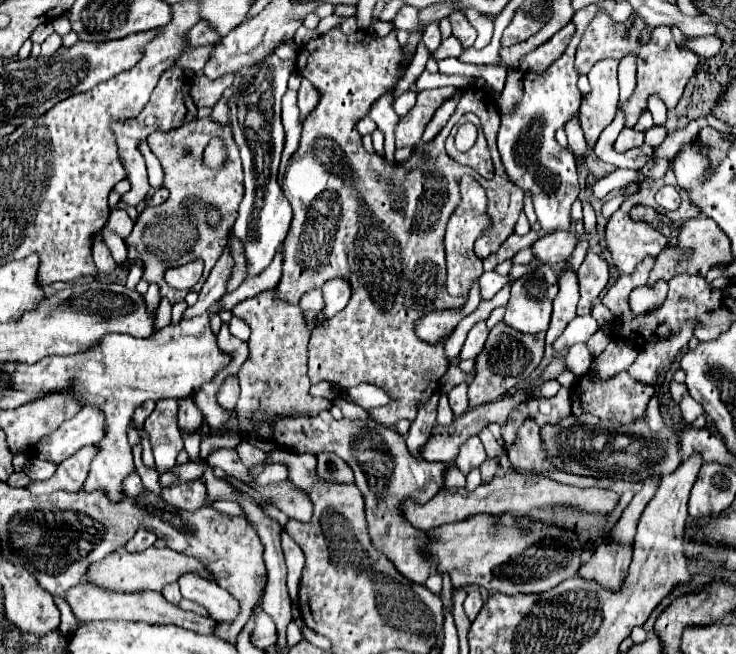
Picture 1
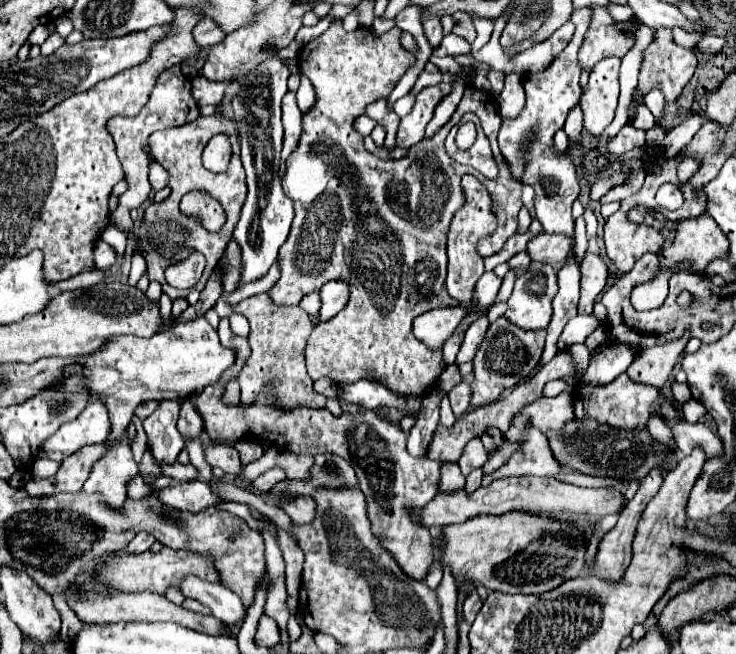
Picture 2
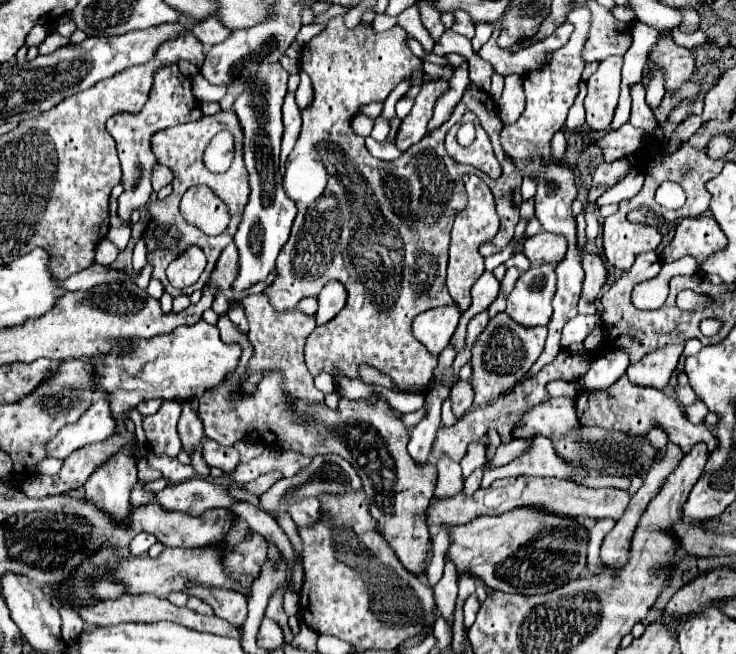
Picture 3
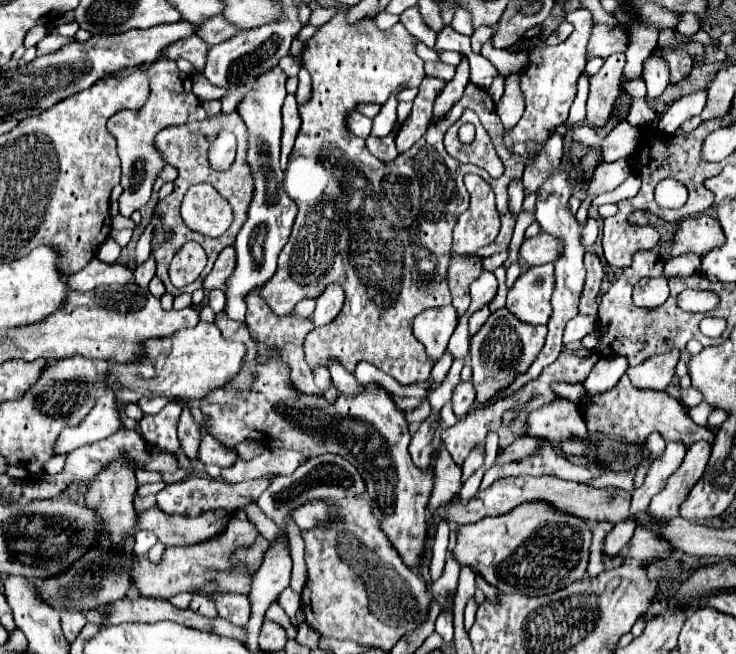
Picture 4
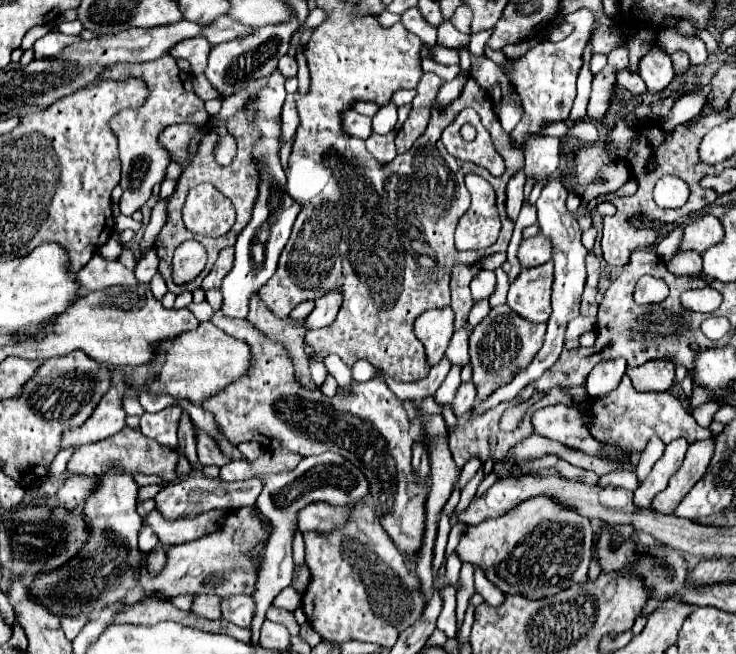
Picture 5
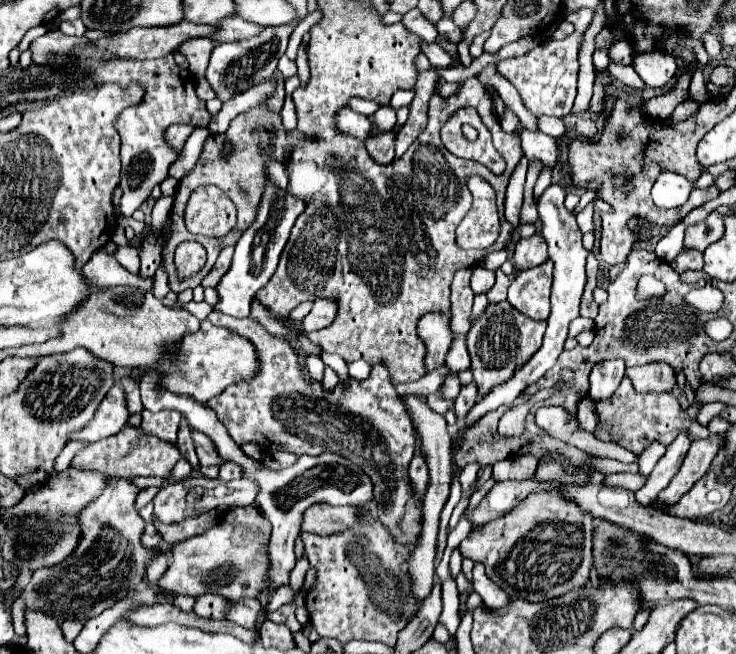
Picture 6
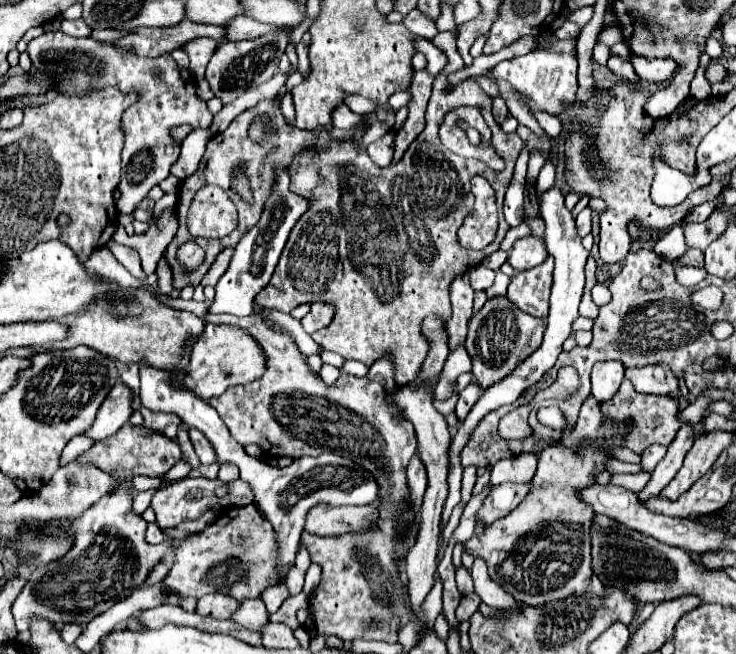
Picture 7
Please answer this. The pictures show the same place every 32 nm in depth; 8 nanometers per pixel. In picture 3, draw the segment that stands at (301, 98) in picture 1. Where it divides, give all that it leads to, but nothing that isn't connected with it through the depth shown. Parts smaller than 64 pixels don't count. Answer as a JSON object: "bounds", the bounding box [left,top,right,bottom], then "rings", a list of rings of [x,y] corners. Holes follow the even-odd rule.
{"bounds":[296,72,312,108],"rings":[[[300,72],[300,86],[296,90],[296,102],[300,108],[304,108],[308,102],[312,102],[312,84],[306,72]]]}

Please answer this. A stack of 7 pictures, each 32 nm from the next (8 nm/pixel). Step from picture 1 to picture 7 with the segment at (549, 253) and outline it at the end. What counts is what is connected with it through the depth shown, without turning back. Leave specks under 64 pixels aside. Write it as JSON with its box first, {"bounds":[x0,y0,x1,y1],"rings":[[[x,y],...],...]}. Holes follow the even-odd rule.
{"bounds":[508,236,548,272],"rings":[[[526,236],[516,240],[516,244],[512,246],[512,250],[508,252],[508,264],[520,272],[520,270],[528,270],[534,268],[538,264],[542,264],[546,260],[548,252],[542,240],[536,240],[534,236]]]}

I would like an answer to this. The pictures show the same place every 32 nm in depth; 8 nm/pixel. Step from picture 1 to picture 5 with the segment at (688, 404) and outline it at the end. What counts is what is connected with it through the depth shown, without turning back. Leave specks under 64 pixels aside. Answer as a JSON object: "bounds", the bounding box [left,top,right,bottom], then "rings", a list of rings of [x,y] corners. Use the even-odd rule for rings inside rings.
{"bounds":[692,402,720,428],"rings":[[[708,402],[708,404],[698,406],[698,408],[692,412],[692,416],[694,416],[694,420],[696,420],[700,426],[708,428],[710,422],[712,422],[712,418],[714,418],[714,414],[716,414],[718,410],[720,410],[720,404],[718,404],[718,402]]]}

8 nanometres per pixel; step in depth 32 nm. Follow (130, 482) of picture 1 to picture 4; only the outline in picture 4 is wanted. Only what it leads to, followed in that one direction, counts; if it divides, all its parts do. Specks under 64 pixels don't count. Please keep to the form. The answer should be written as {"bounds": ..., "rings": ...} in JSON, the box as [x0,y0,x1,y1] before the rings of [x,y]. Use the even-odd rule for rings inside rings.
{"bounds":[134,492,156,512],"rings":[[[136,492],[134,496],[134,508],[137,512],[144,512],[154,505],[156,505],[156,498],[154,495],[141,496]]]}

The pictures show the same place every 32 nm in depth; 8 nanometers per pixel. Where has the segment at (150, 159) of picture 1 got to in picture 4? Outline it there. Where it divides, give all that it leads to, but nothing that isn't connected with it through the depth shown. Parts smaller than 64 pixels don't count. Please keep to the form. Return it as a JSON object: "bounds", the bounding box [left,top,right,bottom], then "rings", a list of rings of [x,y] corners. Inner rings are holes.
{"bounds":[153,164,178,192],"rings":[[[170,164],[162,170],[162,174],[160,174],[160,178],[156,180],[156,184],[153,186],[153,191],[158,192],[160,190],[160,186],[164,184],[164,182],[170,182],[170,180],[176,180],[178,178],[178,172],[176,172],[176,168],[172,168]]]}

